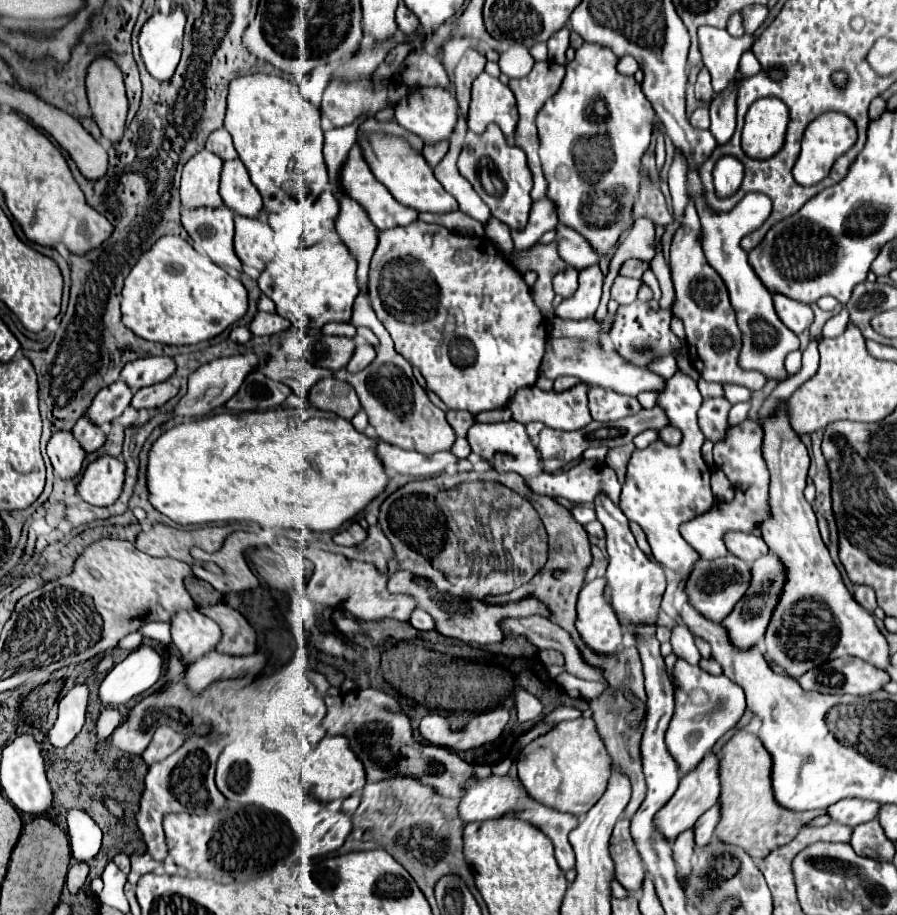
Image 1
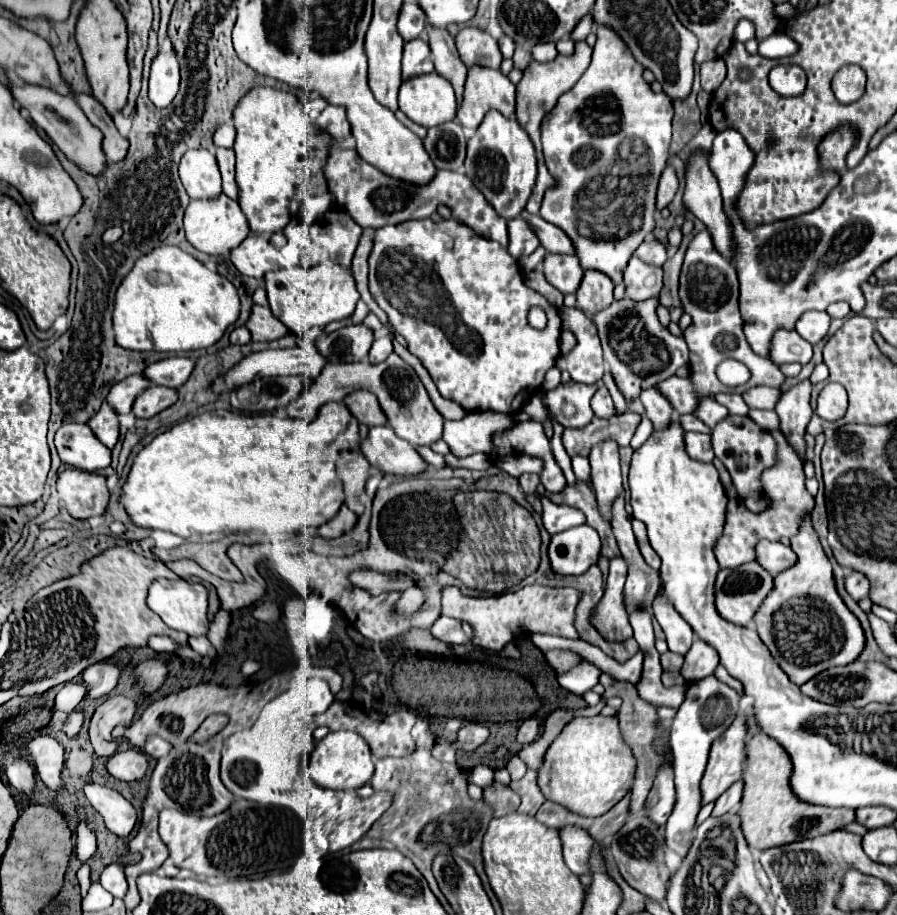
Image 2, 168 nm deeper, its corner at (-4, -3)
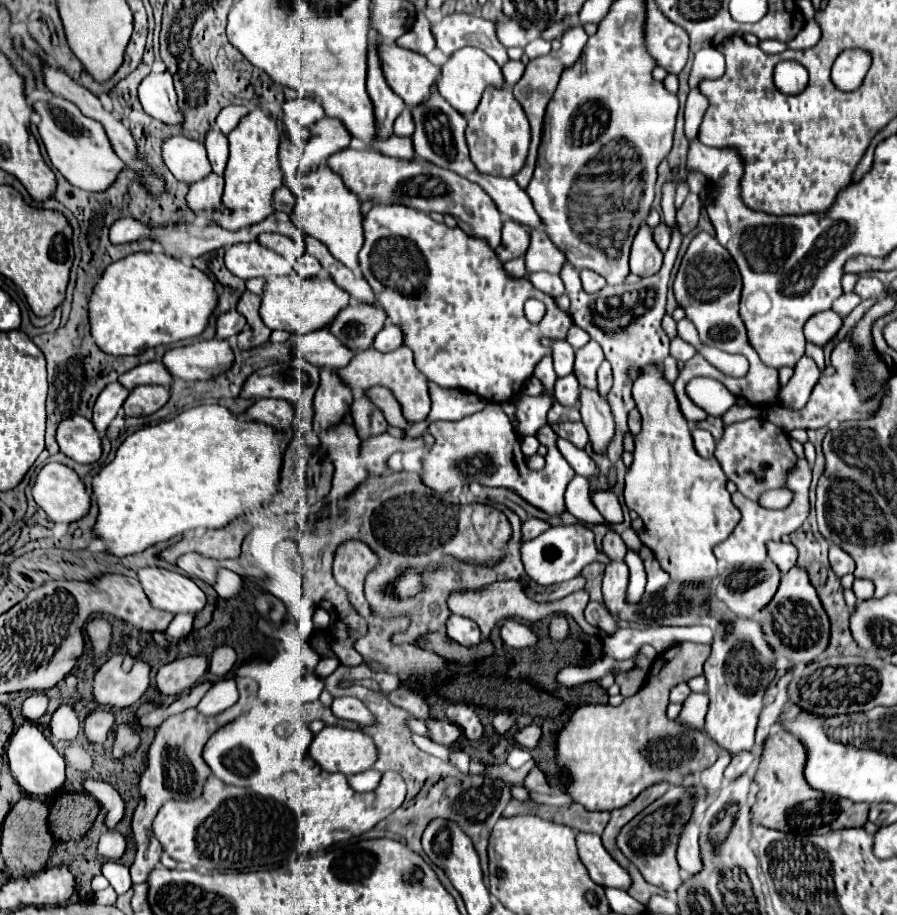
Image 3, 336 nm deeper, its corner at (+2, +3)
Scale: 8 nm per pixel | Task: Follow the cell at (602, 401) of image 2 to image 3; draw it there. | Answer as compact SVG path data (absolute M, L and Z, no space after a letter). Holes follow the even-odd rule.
M604 360L604 362L602 362L602 366L598 368L598 392L600 392L602 396L606 396L606 394L608 394L608 390L612 388L612 384L612 368L610 368L610 362L608 362L608 360Z

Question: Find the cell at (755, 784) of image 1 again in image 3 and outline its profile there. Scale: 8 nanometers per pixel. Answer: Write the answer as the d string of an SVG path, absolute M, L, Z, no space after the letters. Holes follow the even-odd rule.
M778 730L772 734L762 750L756 782L762 786L756 804L752 806L754 820L766 828L798 834L826 834L830 830L864 826L868 822L870 804L850 802L848 798L836 798L818 790L812 790L804 778L806 750L804 744L790 732Z

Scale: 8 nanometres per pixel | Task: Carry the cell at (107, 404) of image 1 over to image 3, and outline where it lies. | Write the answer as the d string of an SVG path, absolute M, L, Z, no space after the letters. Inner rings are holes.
M146 362L146 364L132 368L124 376L120 376L118 380L124 388L132 390L134 386L140 386L140 384L164 384L164 386L168 386L168 384L172 384L174 378L170 376L168 368L162 362Z

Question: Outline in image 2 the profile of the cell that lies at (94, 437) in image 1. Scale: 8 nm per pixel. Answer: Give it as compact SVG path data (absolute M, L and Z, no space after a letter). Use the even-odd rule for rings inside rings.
M106 402L98 410L98 414L88 420L88 426L106 448L114 448L114 444L118 440L118 416Z

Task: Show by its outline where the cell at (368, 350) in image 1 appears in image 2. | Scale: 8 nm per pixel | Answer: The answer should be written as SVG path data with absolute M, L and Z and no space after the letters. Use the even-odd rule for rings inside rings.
M376 336L374 338L374 344L370 348L370 354L368 354L368 362L370 364L378 364L382 360L386 360L392 352L392 342L388 336Z

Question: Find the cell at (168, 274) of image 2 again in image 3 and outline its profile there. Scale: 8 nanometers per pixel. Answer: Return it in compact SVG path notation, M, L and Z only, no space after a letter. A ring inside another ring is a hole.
M136 252L118 262L112 262L88 302L90 330L96 346L112 356L136 356L154 346L168 346L178 340L200 336L208 324L208 318L216 306L216 284L204 272L194 266L186 266L164 252Z

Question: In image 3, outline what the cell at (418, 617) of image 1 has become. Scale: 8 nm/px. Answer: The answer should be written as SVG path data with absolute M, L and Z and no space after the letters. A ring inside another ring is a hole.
M452 616L448 620L448 626L446 626L446 634L460 642L462 646L478 646L482 642L482 636L480 636L480 628L476 626L476 622L468 620L468 618L460 618L460 616Z

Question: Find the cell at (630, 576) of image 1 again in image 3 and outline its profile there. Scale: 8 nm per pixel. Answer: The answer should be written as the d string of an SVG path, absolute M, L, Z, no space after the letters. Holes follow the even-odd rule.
M580 388L580 392L578 406L582 422L590 434L590 442L596 452L606 452L606 446L614 436L614 418L610 414L608 400L590 388Z

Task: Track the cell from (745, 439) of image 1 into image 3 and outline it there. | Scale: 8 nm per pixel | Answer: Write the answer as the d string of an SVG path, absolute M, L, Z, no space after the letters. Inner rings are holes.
M798 460L796 462L796 468L788 474L788 478L790 478L788 480L788 488L794 492L794 500L784 510L762 508L756 502L742 496L738 491L731 494L732 502L740 510L742 518L740 518L738 526L734 528L734 532L724 542L720 542L720 544L714 546L714 556L718 560L728 562L730 566L748 564L748 562L758 562L758 564L764 562L768 558L768 554L766 554L766 542L770 542L770 540L776 540L778 542L782 538L782 534L794 532L806 520L806 516L808 516L808 486L810 486L810 480L812 480L810 470L812 468L810 468L810 464L806 460Z

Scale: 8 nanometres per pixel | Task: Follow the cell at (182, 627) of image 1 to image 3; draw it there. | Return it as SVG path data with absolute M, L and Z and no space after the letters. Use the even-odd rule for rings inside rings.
M146 566L138 570L138 580L150 598L152 606L158 610L166 610L172 614L180 612L200 612L206 604L204 592L186 576L166 570L166 568L156 568L156 566Z

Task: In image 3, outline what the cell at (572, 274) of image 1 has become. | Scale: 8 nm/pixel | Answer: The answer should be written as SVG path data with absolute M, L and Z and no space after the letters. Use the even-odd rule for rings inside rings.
M530 230L530 248L526 252L526 276L534 272L560 274L566 258L542 230Z

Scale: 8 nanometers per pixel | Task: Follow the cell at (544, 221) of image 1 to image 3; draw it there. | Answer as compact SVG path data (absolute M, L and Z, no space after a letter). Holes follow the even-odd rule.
M506 222L502 228L502 244L496 248L496 256L500 262L508 262L514 258L520 258L528 250L528 232L524 226L516 222Z

